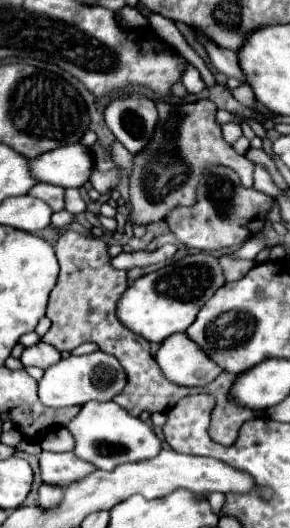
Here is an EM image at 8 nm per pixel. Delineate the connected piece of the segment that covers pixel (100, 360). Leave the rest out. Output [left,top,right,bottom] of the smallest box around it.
[38,352,126,408]

